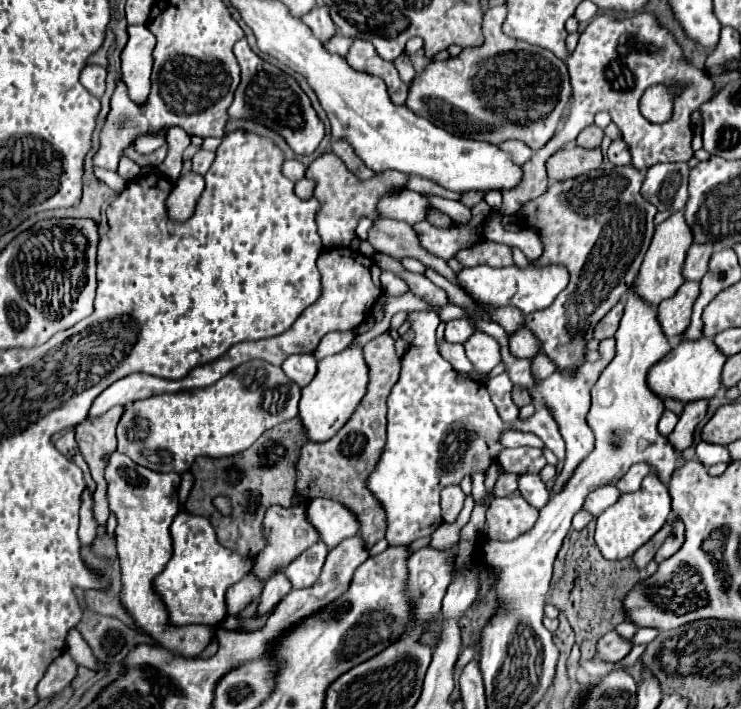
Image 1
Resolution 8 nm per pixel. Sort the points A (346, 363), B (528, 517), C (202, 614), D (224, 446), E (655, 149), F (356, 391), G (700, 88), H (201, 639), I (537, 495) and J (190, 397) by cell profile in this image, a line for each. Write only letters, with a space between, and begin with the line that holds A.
A F
B
C
D J
E G
H
I

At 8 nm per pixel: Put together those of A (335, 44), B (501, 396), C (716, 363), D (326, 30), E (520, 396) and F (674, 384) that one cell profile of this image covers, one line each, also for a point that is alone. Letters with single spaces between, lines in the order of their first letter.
A
B
C F
D
E

